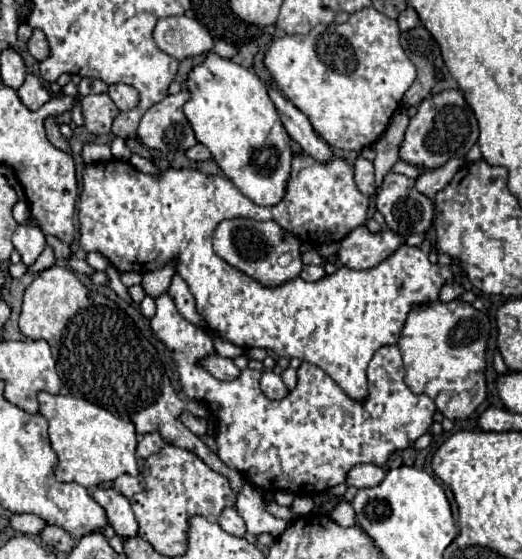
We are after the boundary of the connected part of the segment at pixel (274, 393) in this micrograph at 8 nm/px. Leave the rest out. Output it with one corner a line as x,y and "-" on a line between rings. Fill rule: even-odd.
265,372
265,374
263,374
263,378
261,378
261,390
263,390
263,394
265,394
267,398
271,398
271,400
281,400
281,398
285,398
287,392
289,392
287,386
283,384
281,376
275,374
275,372

